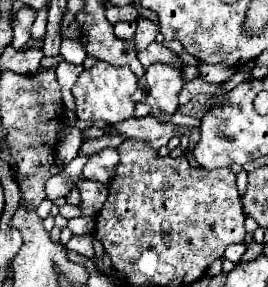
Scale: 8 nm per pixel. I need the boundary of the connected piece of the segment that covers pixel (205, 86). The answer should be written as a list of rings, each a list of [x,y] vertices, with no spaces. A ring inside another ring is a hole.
[[[194,78],[192,82],[188,82],[182,92],[180,92],[180,106],[184,106],[192,96],[196,94],[204,93],[214,95],[220,89],[219,85],[202,82],[200,78]]]

